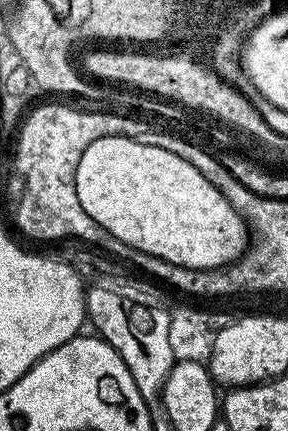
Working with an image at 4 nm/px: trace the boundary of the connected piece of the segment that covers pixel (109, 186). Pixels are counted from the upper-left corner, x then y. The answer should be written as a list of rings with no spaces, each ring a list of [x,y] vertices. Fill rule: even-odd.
[[[128,135],[100,137],[100,141],[92,141],[92,145],[88,145],[88,149],[84,149],[84,153],[80,157],[80,165],[76,169],[76,197],[80,201],[80,205],[84,205],[84,213],[88,213],[88,217],[92,217],[92,221],[99,223],[109,235],[116,237],[121,243],[132,249],[143,251],[152,257],[160,257],[172,265],[184,265],[188,269],[196,269],[197,271],[210,271],[214,267],[225,267],[234,263],[248,250],[248,237],[246,239],[248,224],[246,220],[193,165],[184,161],[184,157],[176,157],[176,153],[168,153],[168,149],[148,145]]]

